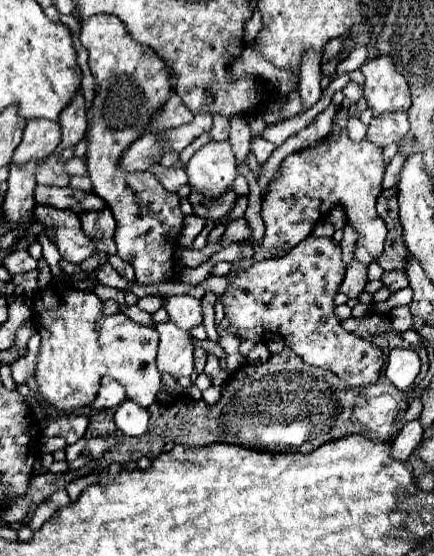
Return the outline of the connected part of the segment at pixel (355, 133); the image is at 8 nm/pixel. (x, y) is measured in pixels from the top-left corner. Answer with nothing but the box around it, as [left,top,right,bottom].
[347,115,367,141]

